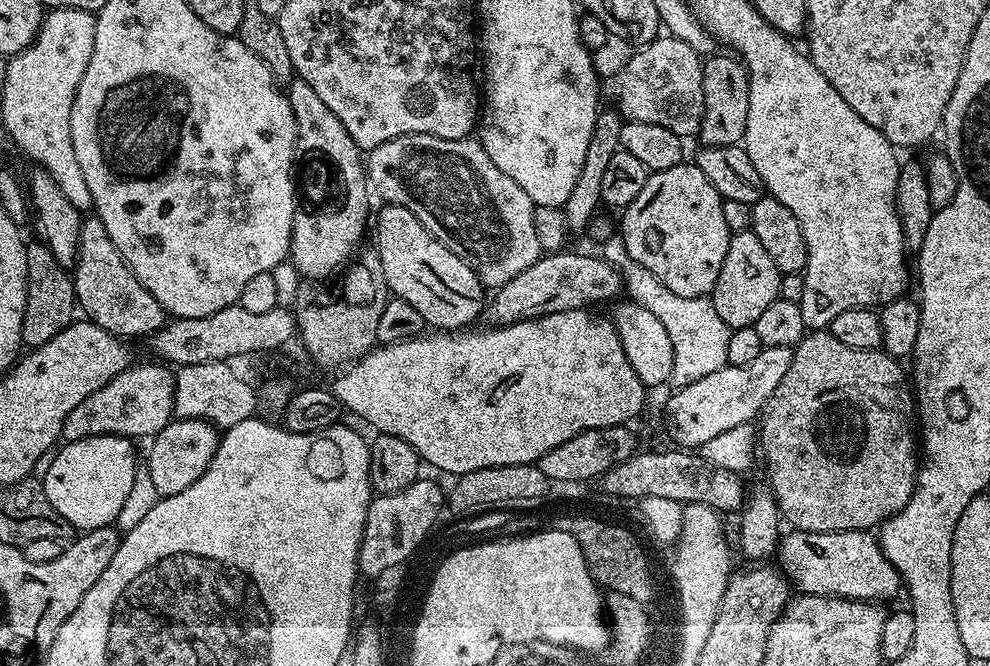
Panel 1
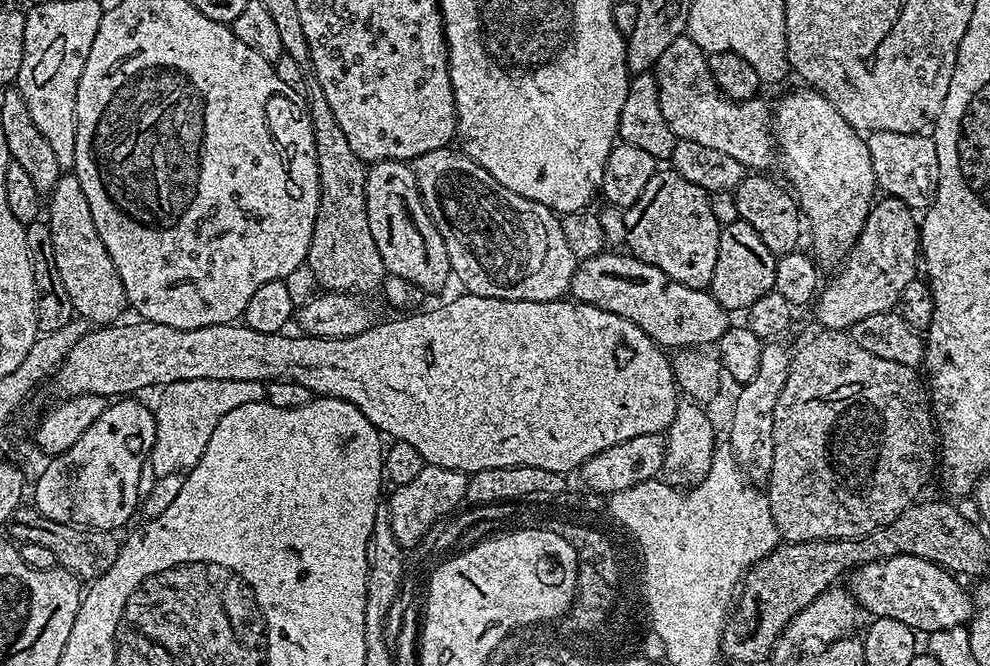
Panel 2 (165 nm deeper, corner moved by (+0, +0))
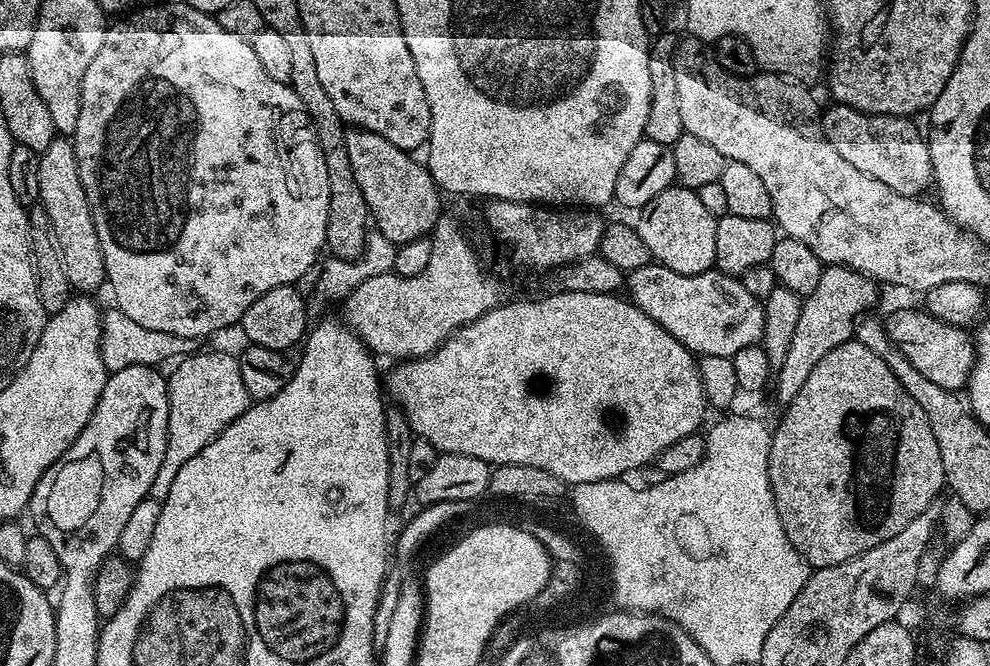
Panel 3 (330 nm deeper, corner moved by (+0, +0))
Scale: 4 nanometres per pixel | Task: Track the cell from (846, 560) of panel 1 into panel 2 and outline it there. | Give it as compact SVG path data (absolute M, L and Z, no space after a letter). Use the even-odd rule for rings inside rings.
M902 554L878 562L863 564L851 573L850 593L857 605L869 612L869 617L895 618L906 622L913 632L929 634L934 631L962 627L971 621L974 611L974 596L959 584L947 568L939 568L926 558Z

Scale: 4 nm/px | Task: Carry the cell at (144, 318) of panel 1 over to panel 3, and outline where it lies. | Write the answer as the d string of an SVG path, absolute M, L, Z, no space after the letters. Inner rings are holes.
M71 139L52 140L50 146L40 153L38 179L39 204L46 210L46 218L50 218L52 223L52 239L56 241L56 249L62 258L62 270L66 270L70 286L80 294L96 294L106 284L106 262L102 254L102 242L98 242L92 207L78 174L76 145Z

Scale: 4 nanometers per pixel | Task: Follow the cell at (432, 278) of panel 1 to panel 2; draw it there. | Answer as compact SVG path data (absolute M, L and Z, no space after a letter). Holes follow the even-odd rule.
M377 160L368 168L366 218L370 218L370 234L374 234L374 242L378 246L378 254L382 254L384 271L387 275L406 278L406 282L414 282L414 286L423 288L428 294L438 291L447 280L450 280L452 267L448 261L446 242L442 242L442 234L438 234L422 202L422 194L418 190L418 182L411 163L403 160Z

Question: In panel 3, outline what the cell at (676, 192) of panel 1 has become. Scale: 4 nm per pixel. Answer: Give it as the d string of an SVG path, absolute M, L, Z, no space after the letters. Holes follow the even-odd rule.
M673 186L662 190L658 198L646 202L646 206L639 209L637 216L640 217L634 220L636 233L646 244L649 257L655 263L687 276L713 271L717 217L712 216L710 210L705 210L702 202L698 202L693 189Z

